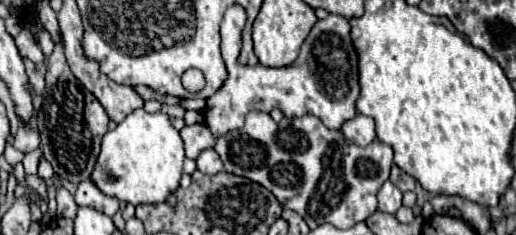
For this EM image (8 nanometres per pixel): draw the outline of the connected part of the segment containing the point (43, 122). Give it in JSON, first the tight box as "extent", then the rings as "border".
{"extent":[38,43,108,185],"border":[[[58,43],[48,59],[46,91],[38,115],[38,129],[42,137],[44,159],[54,167],[60,179],[68,179],[74,185],[90,179],[90,171],[94,171],[94,163],[100,153],[102,135],[108,131],[108,115],[100,101],[72,75],[64,57],[64,49]]]}

